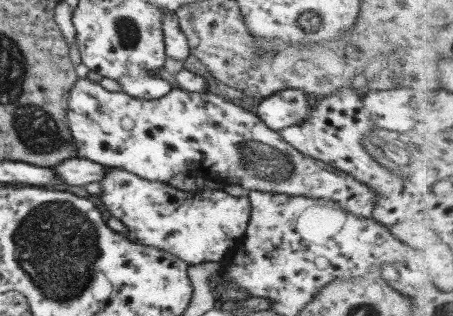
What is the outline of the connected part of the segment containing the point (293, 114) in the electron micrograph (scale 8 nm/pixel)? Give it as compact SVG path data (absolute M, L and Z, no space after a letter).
M284 89L264 98L256 115L264 125L279 132L306 121L311 103L312 96L306 95L304 90Z

